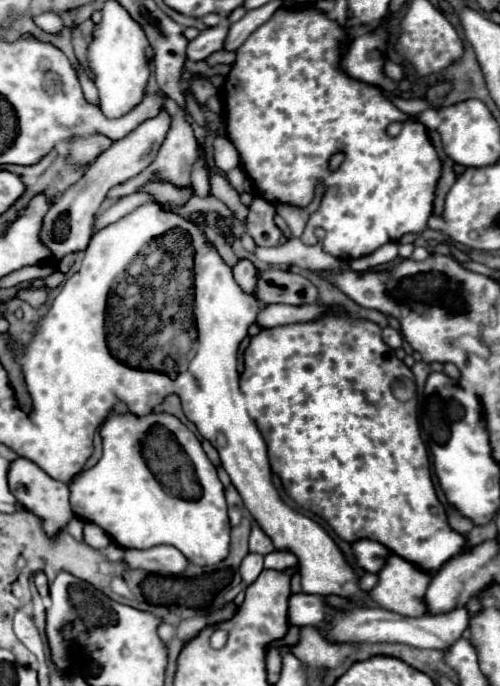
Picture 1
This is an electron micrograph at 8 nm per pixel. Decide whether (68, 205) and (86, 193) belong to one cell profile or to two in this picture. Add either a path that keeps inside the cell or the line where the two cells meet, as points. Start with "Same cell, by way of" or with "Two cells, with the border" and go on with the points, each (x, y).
Same cell, by way of (73, 193)

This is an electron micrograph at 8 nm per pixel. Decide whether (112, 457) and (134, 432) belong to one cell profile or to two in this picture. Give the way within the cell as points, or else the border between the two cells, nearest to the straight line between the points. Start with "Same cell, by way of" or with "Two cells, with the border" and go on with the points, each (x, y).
Same cell, by way of (116, 466)

